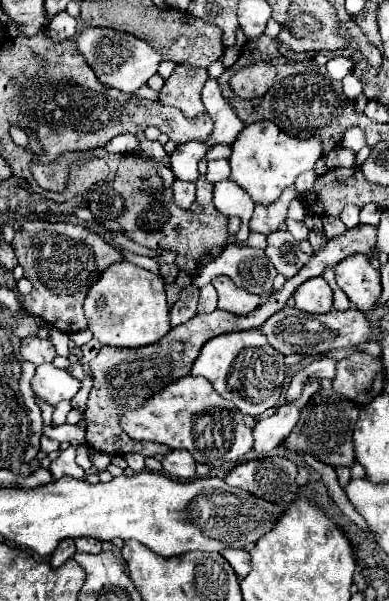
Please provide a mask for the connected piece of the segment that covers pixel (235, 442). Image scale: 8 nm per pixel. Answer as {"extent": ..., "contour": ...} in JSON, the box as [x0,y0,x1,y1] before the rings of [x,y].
{"extent":[123,376,255,468],"contour":[[[185,376],[173,384],[169,384],[165,390],[155,394],[141,410],[135,412],[125,412],[123,414],[123,430],[133,438],[133,440],[145,440],[145,442],[155,442],[155,444],[165,444],[169,448],[185,448],[193,454],[195,462],[207,464],[211,468],[221,468],[225,464],[235,464],[239,462],[251,448],[253,448],[253,436],[251,430],[255,426],[253,416],[241,414],[231,402],[225,402],[205,378],[193,378]]]}

